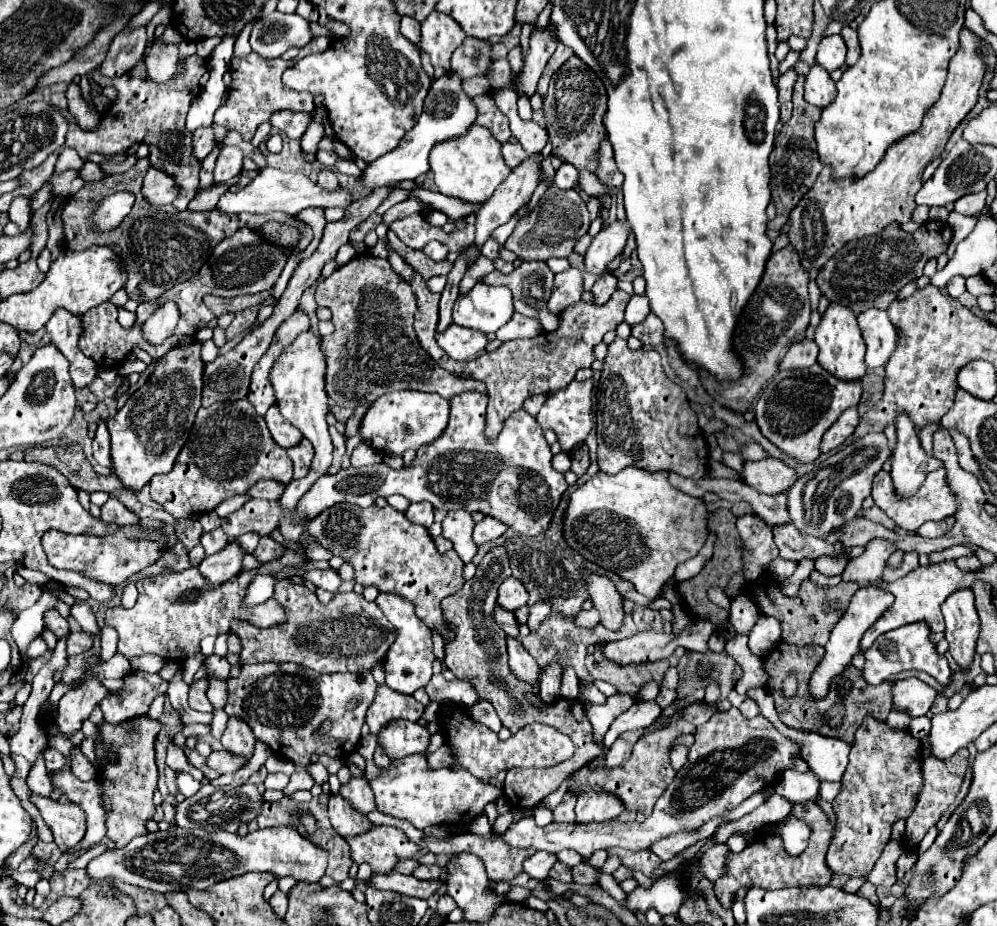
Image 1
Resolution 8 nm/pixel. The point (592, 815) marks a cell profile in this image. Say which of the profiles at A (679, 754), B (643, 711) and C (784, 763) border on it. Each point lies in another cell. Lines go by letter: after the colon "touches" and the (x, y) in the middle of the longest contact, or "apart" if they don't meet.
A: apart
B: apart
C: touches (595, 822)

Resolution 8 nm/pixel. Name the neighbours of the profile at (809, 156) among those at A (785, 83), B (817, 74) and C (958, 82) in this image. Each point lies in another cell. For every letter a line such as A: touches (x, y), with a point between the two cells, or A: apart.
A: touches (791, 100)
B: touches (806, 100)
C: touches (804, 194)

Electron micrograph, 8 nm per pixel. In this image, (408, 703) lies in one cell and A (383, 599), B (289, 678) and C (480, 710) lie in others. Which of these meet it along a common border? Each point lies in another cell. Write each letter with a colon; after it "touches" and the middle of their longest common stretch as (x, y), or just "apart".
A: touches (396, 691)
B: touches (371, 704)
C: apart

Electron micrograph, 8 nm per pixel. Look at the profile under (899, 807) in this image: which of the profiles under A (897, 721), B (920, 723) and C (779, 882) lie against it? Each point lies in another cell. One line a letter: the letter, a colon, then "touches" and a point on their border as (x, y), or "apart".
A: touches (893, 728)
B: touches (912, 736)
C: touches (827, 850)

